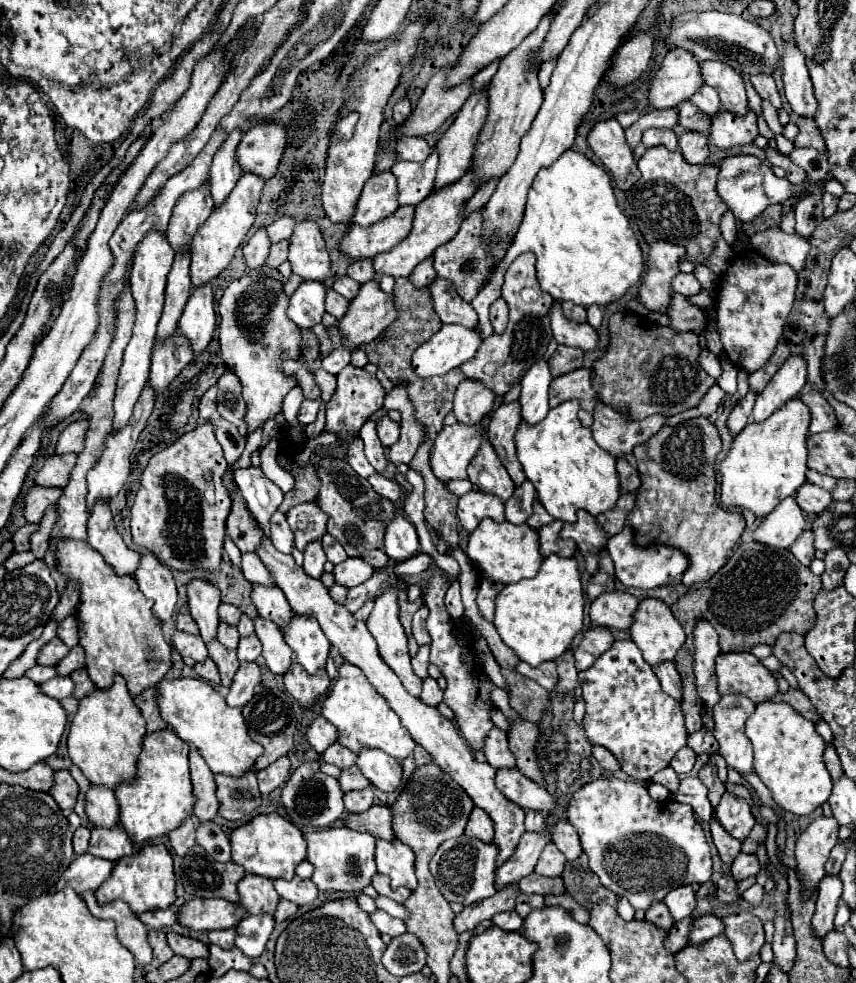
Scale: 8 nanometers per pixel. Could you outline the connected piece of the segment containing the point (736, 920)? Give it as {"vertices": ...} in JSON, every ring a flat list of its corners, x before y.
{"vertices":[[738,911,726,915,724,925,726,925,726,937,730,939,738,961,748,961,754,955,760,955,760,949,764,947,766,939,762,921,756,915,748,911]]}

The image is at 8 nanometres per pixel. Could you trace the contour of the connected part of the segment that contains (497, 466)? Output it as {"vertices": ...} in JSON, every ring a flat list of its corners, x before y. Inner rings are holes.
{"vertices":[[486,441,482,443,480,451,476,453,476,457,472,459,472,463,468,465,468,479,482,491,482,493,490,493,500,497,504,503,512,497,516,485,510,479,508,471,504,469,504,465,500,463,500,459,496,457,492,445]]}

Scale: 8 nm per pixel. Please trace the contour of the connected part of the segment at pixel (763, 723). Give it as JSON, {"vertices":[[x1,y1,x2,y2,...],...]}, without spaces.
{"vertices":[[766,701,756,705,756,711,746,721,746,735,754,747,754,769,764,785,772,791,774,801,790,813,808,815,820,807,832,793,832,779,824,767,824,739,816,733,814,725,808,723,800,713,796,713,788,703]]}

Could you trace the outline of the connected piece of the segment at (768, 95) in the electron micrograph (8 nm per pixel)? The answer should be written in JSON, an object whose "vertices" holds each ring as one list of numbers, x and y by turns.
{"vertices":[[754,75,750,81,752,81,756,93,760,95,760,99,766,99,766,101,770,101,776,109,782,109,782,99,780,99,780,93,778,93,776,83,774,83,772,77]]}

